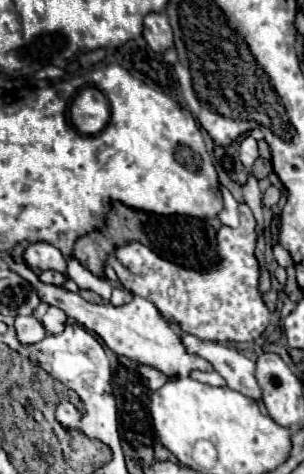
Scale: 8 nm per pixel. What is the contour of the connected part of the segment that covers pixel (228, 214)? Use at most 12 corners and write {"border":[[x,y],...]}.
{"border":[[218,185],[224,207],[218,219],[228,227],[238,225],[238,203],[224,185]]}

